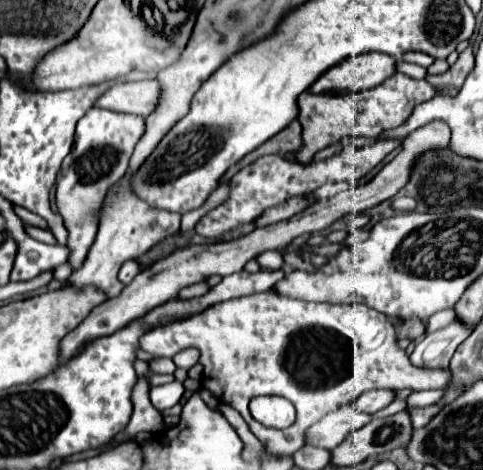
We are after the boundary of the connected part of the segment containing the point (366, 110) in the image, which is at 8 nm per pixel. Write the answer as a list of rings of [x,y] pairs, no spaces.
[[[394,74],[384,80],[384,84],[378,84],[378,88],[356,94],[312,94],[306,90],[298,96],[298,120],[302,124],[304,148],[300,148],[294,156],[302,164],[306,164],[314,158],[316,152],[340,142],[340,138],[344,136],[378,138],[384,130],[404,124],[404,120],[408,120],[408,116],[412,114],[412,108],[416,108],[416,104],[422,104],[424,100],[430,100],[434,94],[436,90],[428,80],[412,80],[404,74]]]

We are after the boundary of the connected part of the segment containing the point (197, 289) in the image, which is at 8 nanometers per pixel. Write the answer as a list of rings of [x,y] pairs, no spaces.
[[[200,282],[200,284],[194,284],[194,286],[184,288],[178,296],[180,298],[198,298],[198,296],[204,296],[208,290],[210,290],[210,286],[206,282]]]

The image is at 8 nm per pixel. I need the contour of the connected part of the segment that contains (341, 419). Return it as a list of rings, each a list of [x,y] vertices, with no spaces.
[[[346,404],[336,412],[330,412],[322,420],[318,420],[314,426],[310,426],[306,432],[306,442],[318,448],[332,450],[336,448],[336,444],[340,444],[348,436],[350,430],[362,428],[370,420],[372,416],[360,414],[352,408],[352,404]]]

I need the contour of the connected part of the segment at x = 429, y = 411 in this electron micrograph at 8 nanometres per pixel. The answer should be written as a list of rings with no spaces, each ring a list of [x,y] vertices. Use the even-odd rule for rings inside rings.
[[[424,406],[424,408],[408,408],[408,412],[410,412],[410,416],[412,416],[412,426],[414,428],[422,428],[422,426],[426,426],[436,414],[438,414],[438,410],[440,410],[440,406]]]

